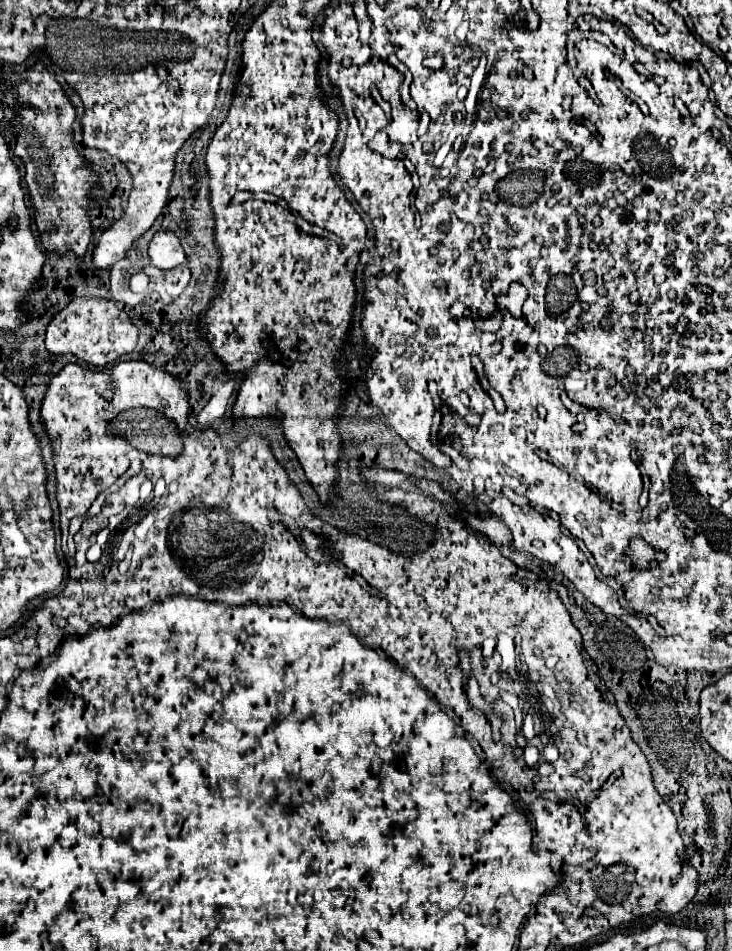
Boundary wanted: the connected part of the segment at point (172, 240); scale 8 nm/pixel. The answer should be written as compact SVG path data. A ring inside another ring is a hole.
M157 232L149 244L151 262L163 270L171 270L187 262L187 254L173 232Z

